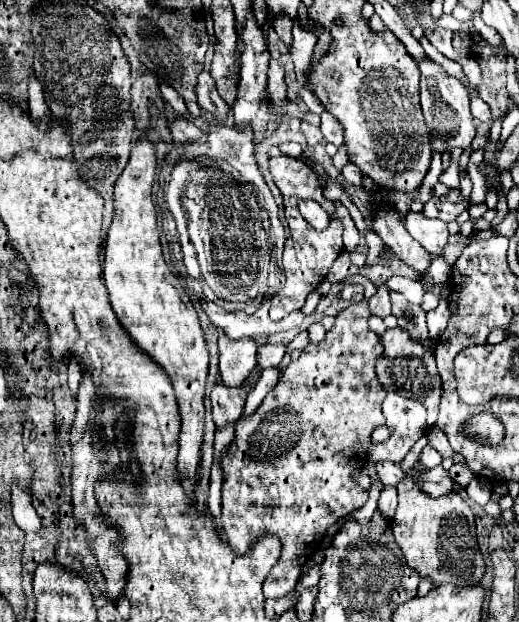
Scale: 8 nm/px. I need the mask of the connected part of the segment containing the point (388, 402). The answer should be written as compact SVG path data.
M389 392L382 403L386 427L390 429L388 441L378 447L368 447L368 459L372 463L392 461L400 463L410 447L426 431L426 409L422 403L399 393Z

